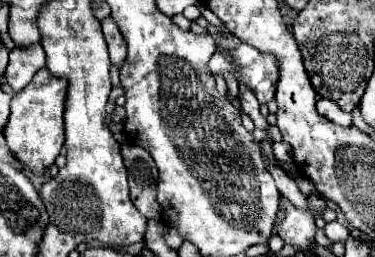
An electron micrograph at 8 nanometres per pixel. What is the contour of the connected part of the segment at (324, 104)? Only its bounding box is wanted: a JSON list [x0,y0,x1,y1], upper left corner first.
[317,98,351,126]

